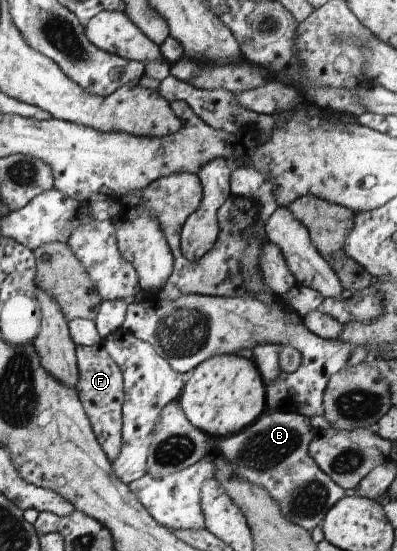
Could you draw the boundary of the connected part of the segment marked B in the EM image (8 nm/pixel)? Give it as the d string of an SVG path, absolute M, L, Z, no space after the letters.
M268 411L239 433L217 438L218 450L235 468L235 474L262 487L279 504L288 520L307 531L316 528L331 508L349 494L309 453L312 438L321 432L312 424L312 419L295 411Z

